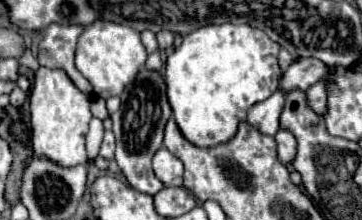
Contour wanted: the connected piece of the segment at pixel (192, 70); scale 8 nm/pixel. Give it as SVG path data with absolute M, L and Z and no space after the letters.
M208 24L186 34L182 44L168 56L164 70L166 96L182 136L194 146L202 148L216 146L234 138L238 124L246 120L246 110L252 104L266 100L278 88L278 50L280 46L262 34L262 30L254 30L246 24Z

